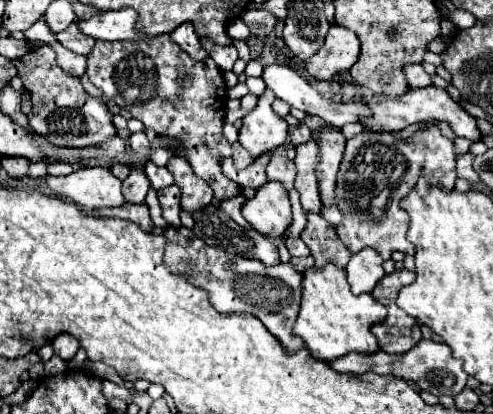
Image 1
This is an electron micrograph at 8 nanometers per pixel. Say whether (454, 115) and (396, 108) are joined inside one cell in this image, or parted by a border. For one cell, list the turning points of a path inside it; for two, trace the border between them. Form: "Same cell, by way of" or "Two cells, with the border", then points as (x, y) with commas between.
Same cell, by way of (425, 105)

